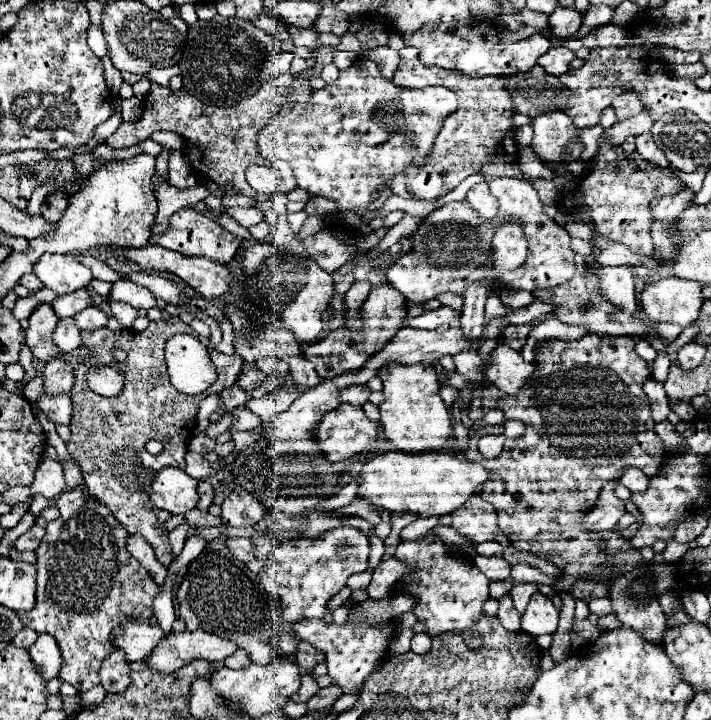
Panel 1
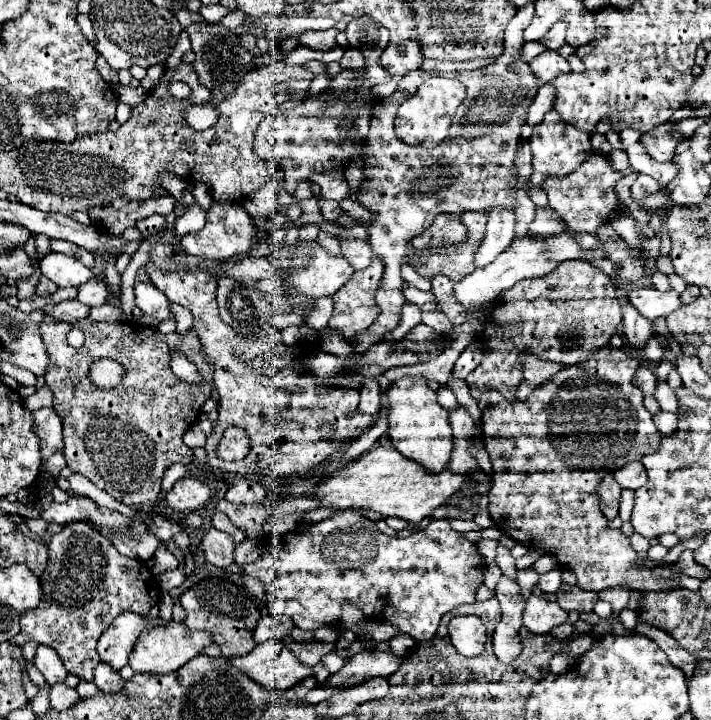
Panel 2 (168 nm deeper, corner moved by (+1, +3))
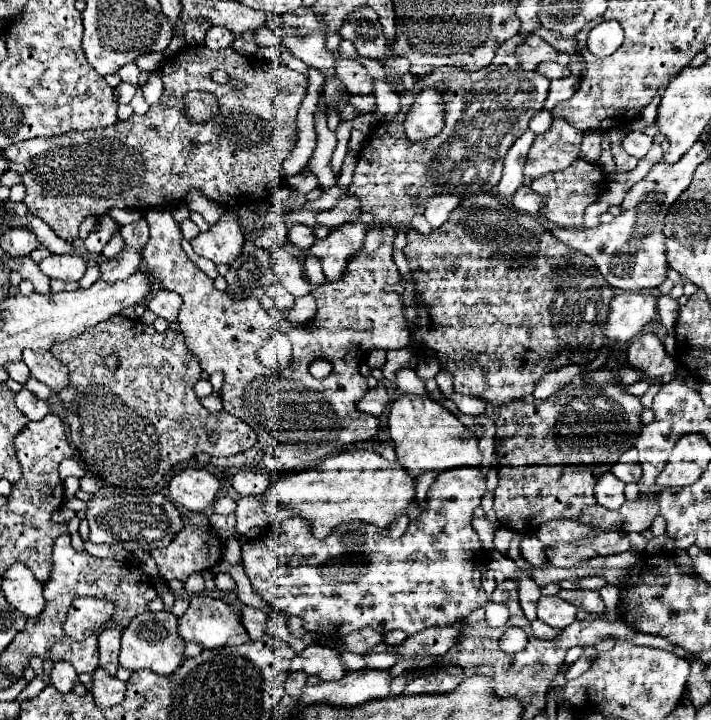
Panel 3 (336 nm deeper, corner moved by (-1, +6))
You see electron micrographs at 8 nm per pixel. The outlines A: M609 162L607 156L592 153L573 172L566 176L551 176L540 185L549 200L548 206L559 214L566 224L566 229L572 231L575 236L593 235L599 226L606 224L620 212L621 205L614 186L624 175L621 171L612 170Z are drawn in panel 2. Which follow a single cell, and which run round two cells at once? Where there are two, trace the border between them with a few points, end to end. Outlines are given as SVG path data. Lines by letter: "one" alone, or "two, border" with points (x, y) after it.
A: one

